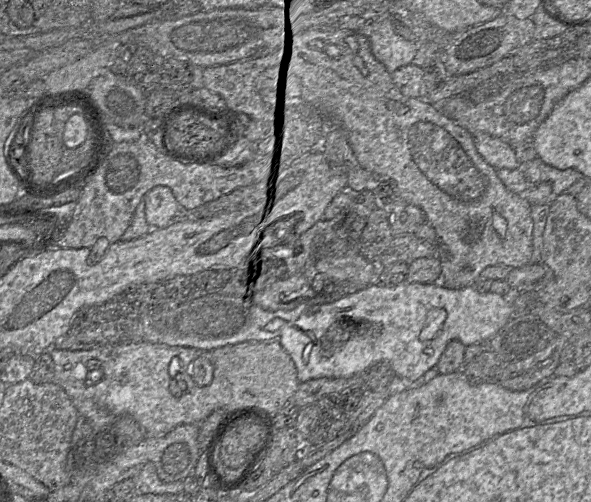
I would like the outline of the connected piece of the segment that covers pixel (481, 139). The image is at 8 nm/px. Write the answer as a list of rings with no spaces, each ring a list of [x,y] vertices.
[[[474,134],[473,136],[478,153],[495,169],[520,167],[514,147],[509,143],[489,134]]]

